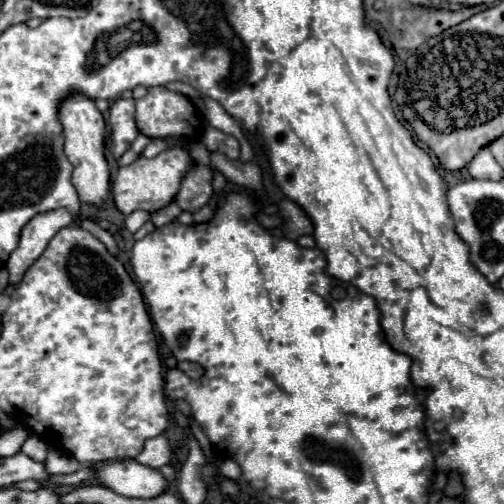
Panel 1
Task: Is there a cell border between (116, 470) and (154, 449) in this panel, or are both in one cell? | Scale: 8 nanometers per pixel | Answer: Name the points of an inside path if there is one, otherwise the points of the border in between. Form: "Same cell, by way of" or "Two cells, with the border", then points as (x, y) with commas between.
Two cells, with the border (135, 459), (138, 463), (141, 463), (142, 465), (153, 467), (154, 469), (160, 470)

